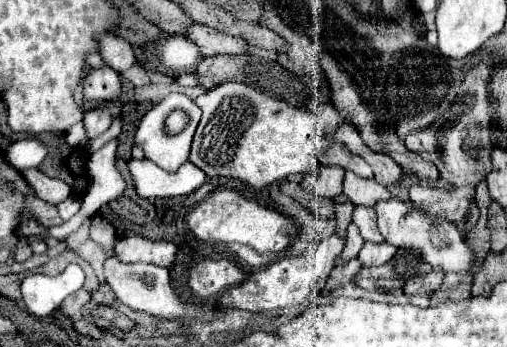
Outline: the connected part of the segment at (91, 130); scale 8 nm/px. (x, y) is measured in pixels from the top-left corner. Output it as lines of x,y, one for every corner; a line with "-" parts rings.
89,111
83,117
83,121
85,121
85,129
87,129
89,139
95,139
95,137
99,137
101,133
105,133
111,127
113,117
107,111

